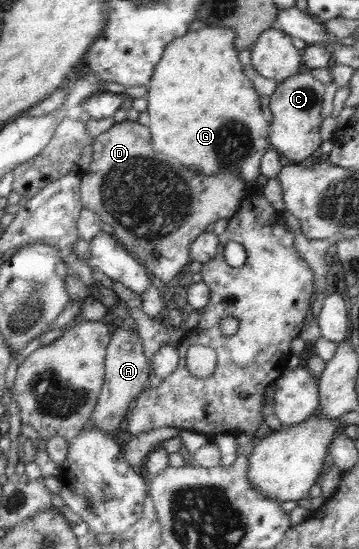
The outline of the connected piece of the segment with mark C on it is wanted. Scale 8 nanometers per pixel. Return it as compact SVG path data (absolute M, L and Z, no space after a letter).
M305 69L297 76L287 78L285 82L278 83L275 94L271 97L271 109L274 122L271 129L271 142L274 148L279 149L288 163L305 163L309 160L324 141L322 137L323 102L328 85L319 80L309 69Z

